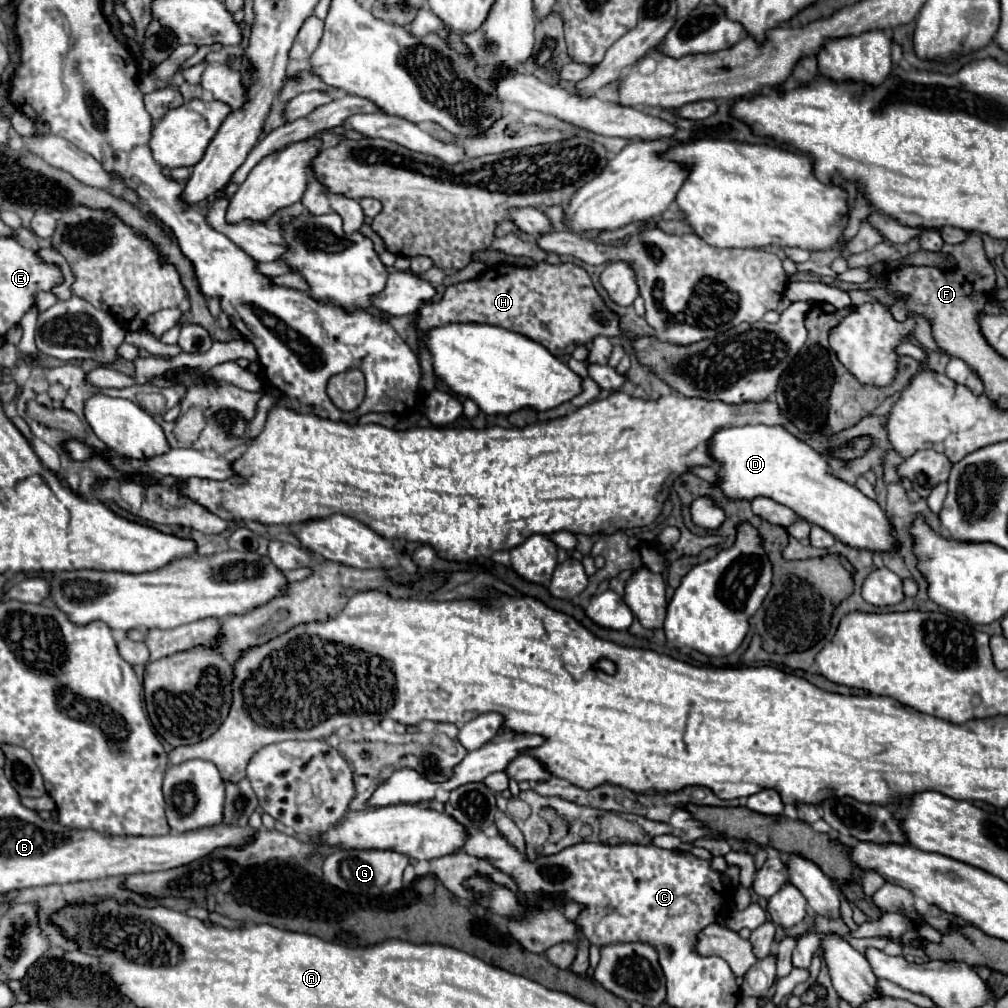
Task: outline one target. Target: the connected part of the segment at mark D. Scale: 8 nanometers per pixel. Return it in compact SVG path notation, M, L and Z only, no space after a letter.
M765 424L725 428L711 438L709 450L719 462L719 474L723 478L719 486L725 496L747 500L767 496L795 510L799 518L825 528L851 548L879 554L899 552L899 540L893 536L895 528L879 504L855 486L829 474L825 458L785 428Z

